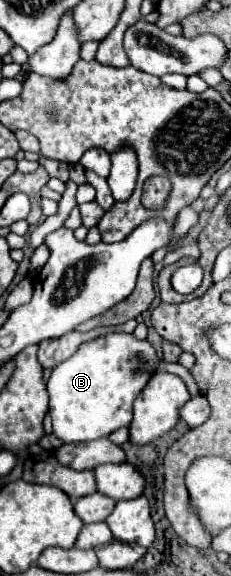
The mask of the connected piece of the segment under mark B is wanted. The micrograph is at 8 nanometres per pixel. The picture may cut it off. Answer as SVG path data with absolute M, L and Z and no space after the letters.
M106 333L82 343L70 359L52 371L46 383L54 435L64 443L80 443L108 437L112 431L128 427L132 403L150 377L160 371L160 363L154 345L148 339L136 339L132 333Z

